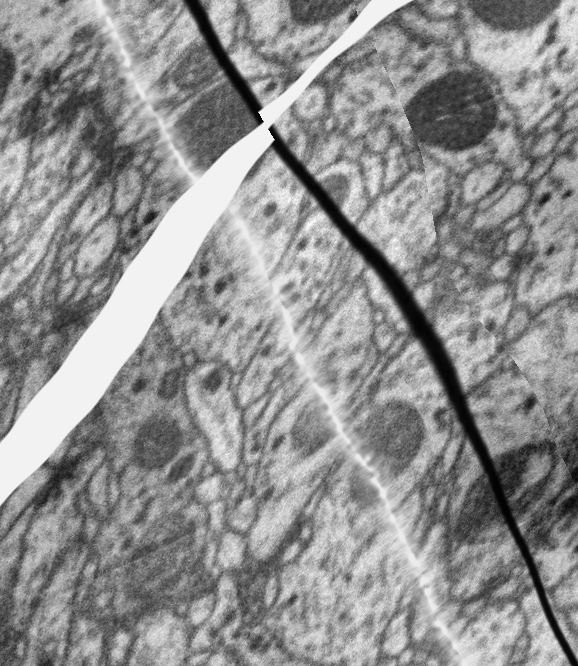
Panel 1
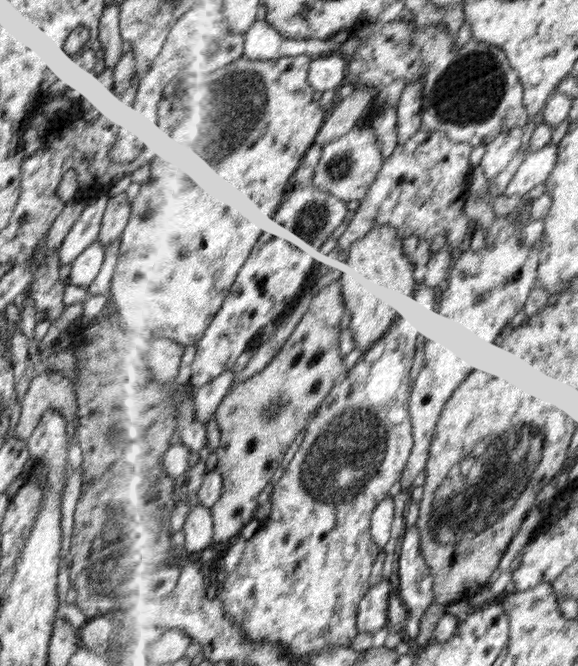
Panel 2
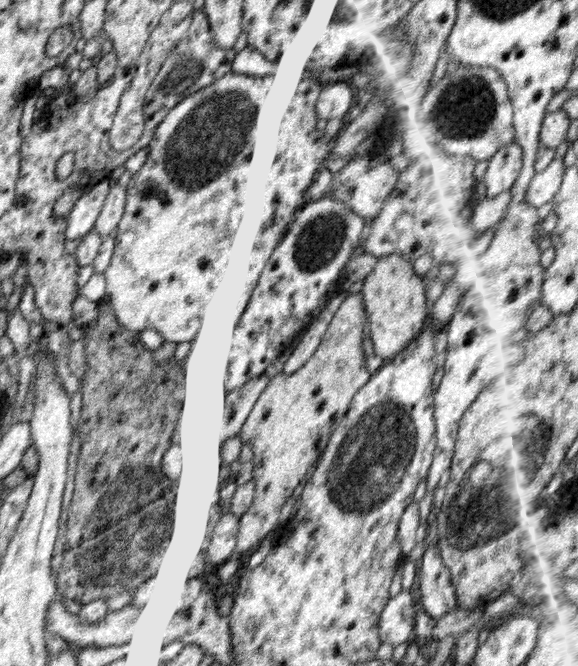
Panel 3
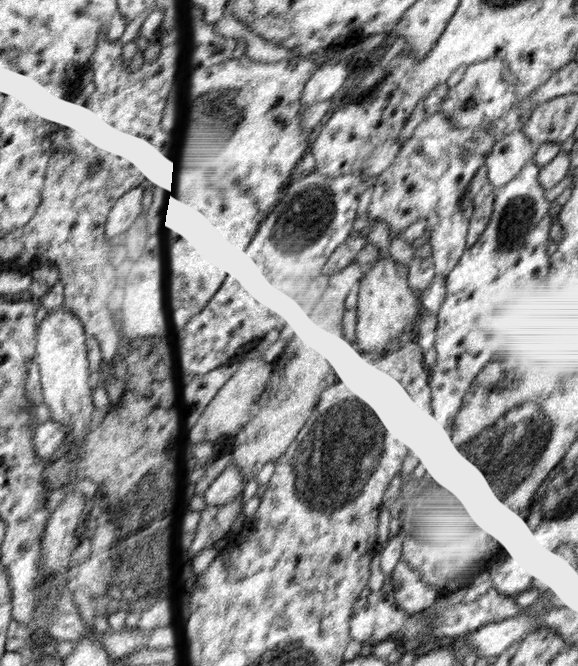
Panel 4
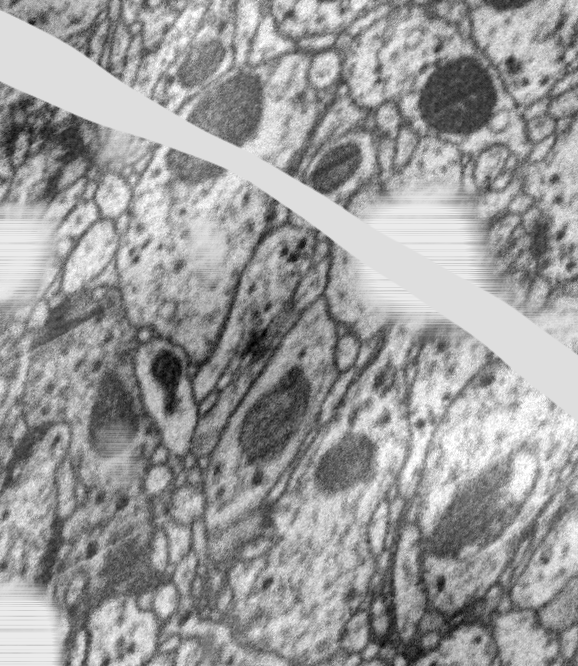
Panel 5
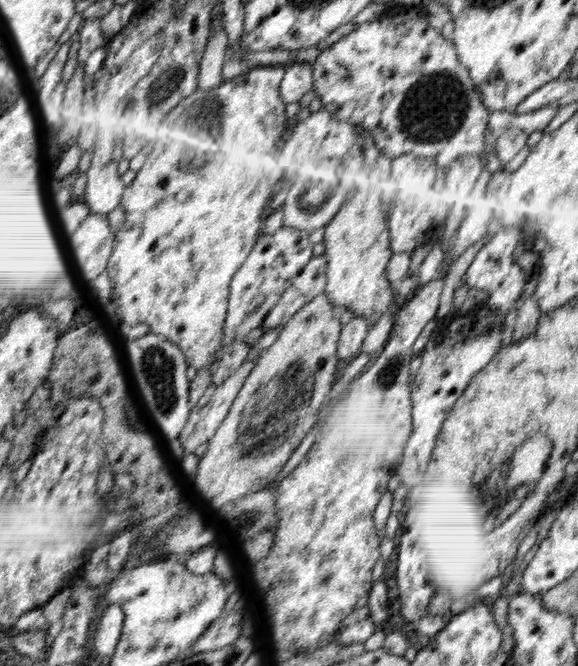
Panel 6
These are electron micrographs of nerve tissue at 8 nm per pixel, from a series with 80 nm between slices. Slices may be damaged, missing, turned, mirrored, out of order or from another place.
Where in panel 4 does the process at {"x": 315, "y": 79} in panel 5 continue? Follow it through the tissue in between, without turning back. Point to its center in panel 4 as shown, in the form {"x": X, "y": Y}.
{"x": 331, "y": 76}

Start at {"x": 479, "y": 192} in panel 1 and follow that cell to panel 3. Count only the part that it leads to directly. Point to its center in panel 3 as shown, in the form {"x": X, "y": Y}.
{"x": 503, "y": 171}

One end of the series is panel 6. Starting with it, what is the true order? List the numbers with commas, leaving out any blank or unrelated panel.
6, 5, 1, 2, 3, 4

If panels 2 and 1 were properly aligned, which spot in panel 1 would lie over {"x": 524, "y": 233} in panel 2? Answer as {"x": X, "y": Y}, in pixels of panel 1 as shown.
{"x": 503, "y": 261}

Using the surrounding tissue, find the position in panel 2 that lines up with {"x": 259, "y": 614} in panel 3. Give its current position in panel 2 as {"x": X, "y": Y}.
{"x": 242, "y": 603}

